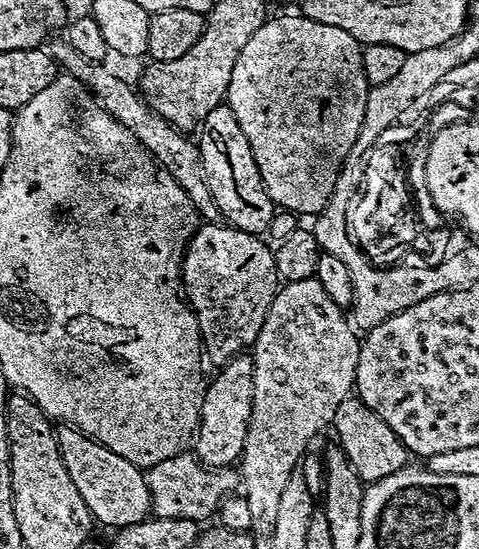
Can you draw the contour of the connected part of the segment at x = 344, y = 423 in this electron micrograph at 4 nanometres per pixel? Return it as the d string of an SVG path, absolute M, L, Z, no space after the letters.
M356 395L346 397L344 403L336 407L332 433L338 436L337 448L344 451L348 463L352 463L352 471L356 471L364 483L379 481L407 468L408 454L396 431L392 431L392 427L388 427L388 423L384 423L384 419L380 419L380 415L376 415L376 411L369 409Z

